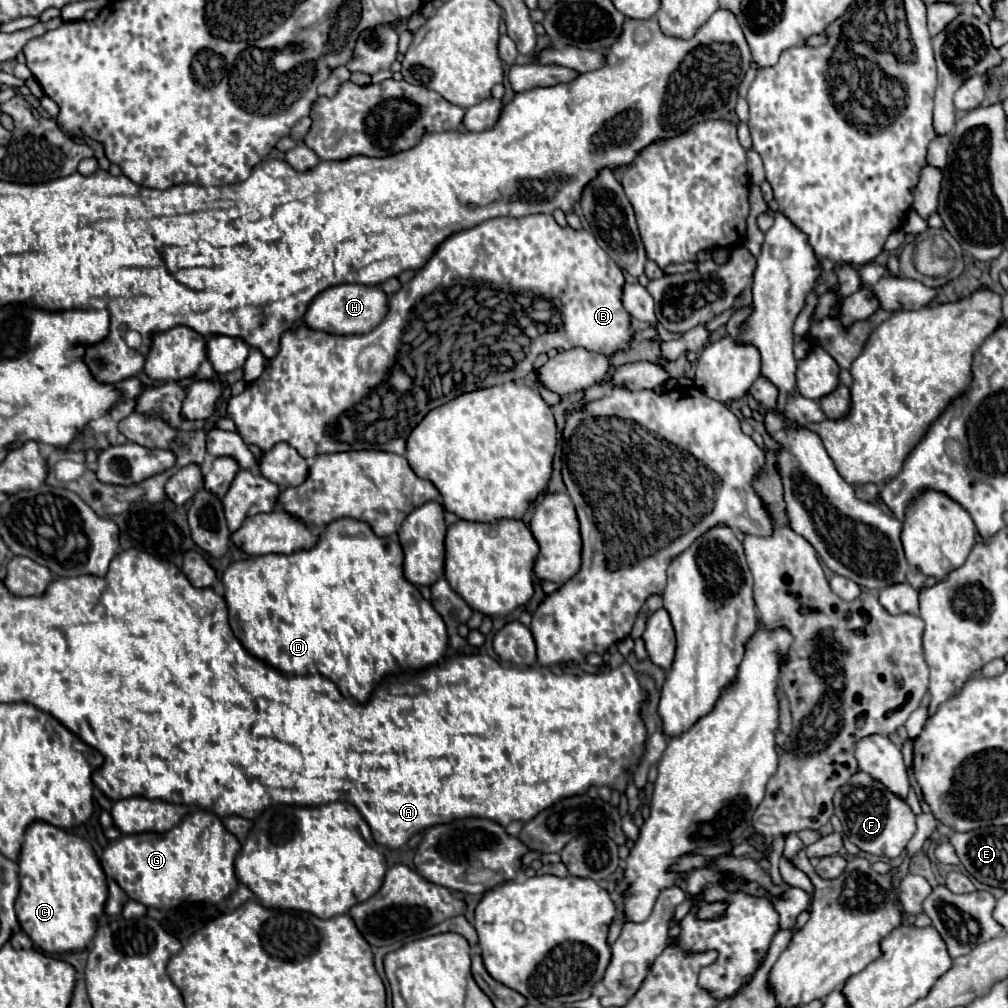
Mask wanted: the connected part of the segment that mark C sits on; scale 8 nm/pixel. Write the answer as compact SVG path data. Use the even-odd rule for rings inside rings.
M36 821L26 829L18 859L20 889L16 899L16 915L22 929L44 953L70 953L84 951L92 941L98 919L104 913L104 903L108 897L106 875L92 845L82 837L54 827L44 821Z

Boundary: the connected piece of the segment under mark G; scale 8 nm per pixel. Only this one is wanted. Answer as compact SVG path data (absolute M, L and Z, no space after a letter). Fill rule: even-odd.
M210 811L186 815L166 833L122 835L104 849L108 875L128 893L130 899L156 909L174 909L182 903L220 903L236 887L234 859L240 851L238 839Z

